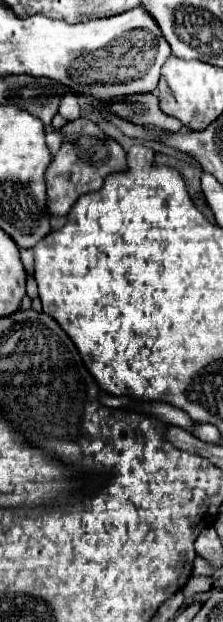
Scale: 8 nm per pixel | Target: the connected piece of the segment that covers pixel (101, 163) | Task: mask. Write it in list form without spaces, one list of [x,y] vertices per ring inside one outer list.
[[[80,117],[78,121],[66,123],[60,129],[60,135],[62,147],[46,169],[46,197],[50,215],[66,215],[80,195],[98,191],[108,173],[126,169],[126,151],[106,133],[102,133],[90,119]]]

